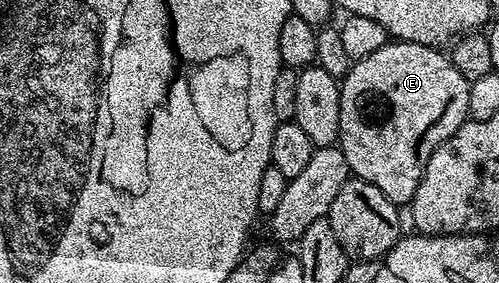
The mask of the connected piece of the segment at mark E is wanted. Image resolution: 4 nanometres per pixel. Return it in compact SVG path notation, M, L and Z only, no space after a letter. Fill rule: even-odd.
M410 40L390 42L375 50L375 54L367 54L367 58L352 61L349 72L340 81L337 144L349 171L356 179L379 186L398 206L408 205L412 200L435 149L470 119L467 106L470 81L465 80L463 74L455 70L452 59L441 52L444 51L427 44L413 44Z

